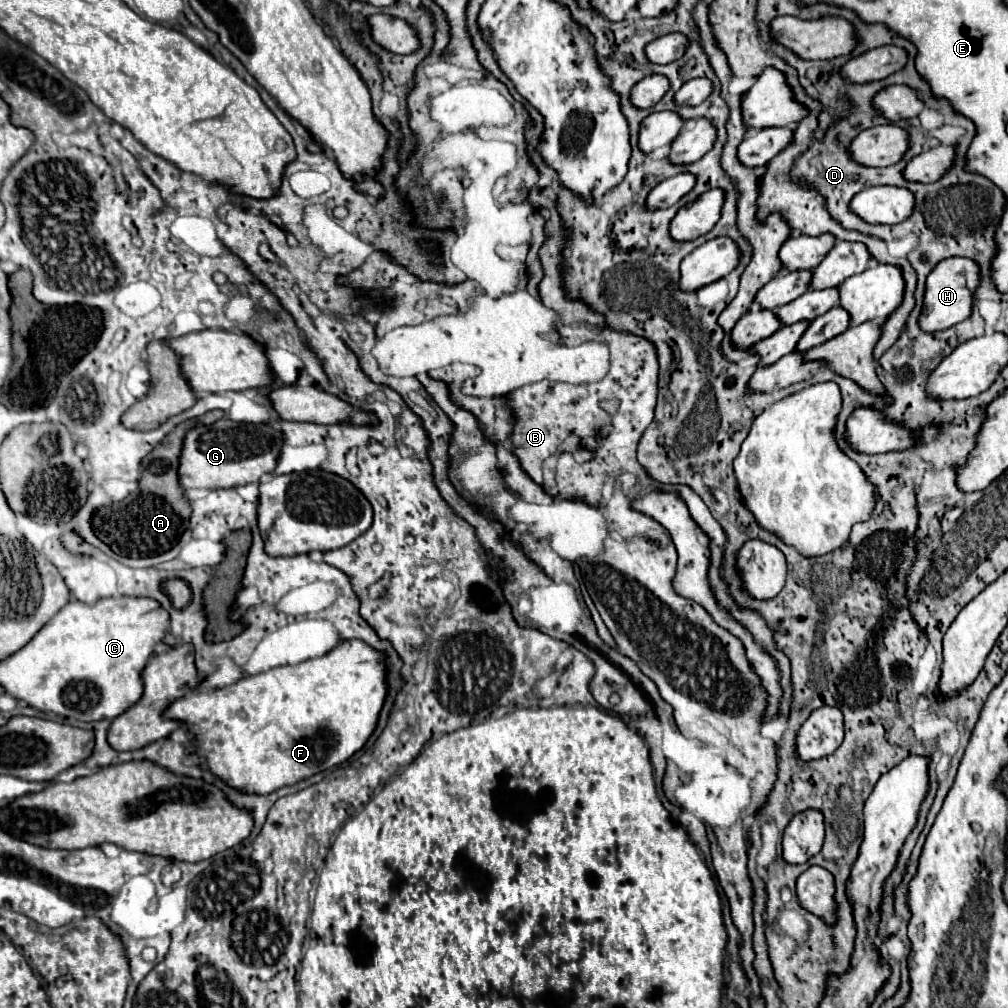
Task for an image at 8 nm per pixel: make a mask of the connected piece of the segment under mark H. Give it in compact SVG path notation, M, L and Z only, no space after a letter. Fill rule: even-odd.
M946 258L928 274L924 288L924 308L918 318L918 326L932 334L938 330L946 330L962 320L966 320L972 312L974 286L978 286L978 266L970 262L970 258Z

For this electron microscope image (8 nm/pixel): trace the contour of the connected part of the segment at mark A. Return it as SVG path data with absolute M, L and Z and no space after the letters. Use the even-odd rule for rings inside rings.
M194 420L178 424L166 438L142 460L140 474L140 496L132 496L132 500L118 502L112 506L100 506L92 516L94 534L112 548L112 552L120 556L154 556L170 550L180 534L186 530L186 522L190 518L190 504L184 498L182 486L178 482L178 454L182 448L184 432L194 426Z

